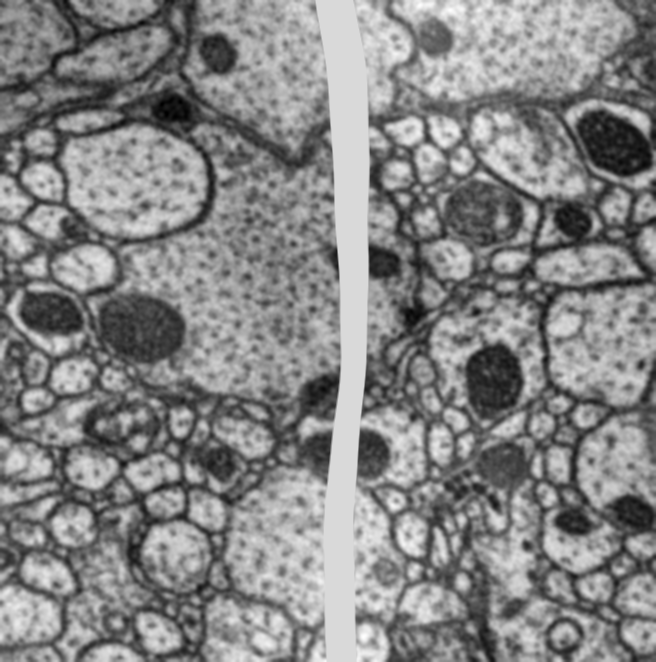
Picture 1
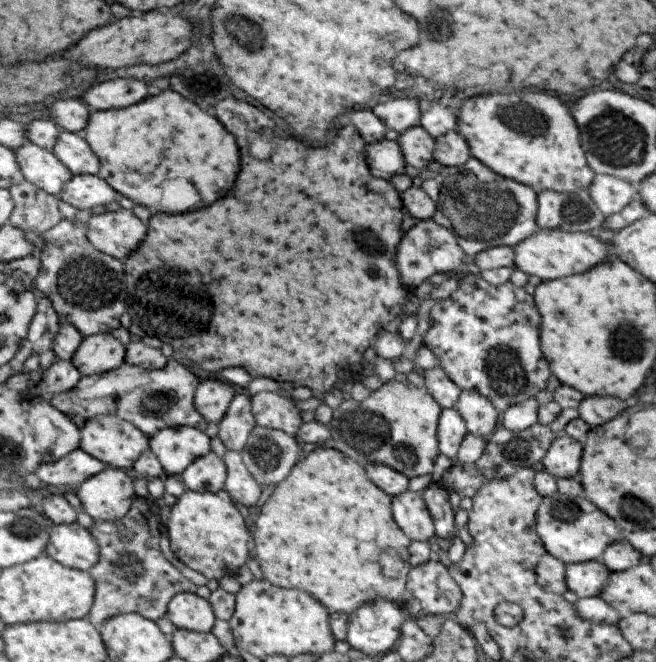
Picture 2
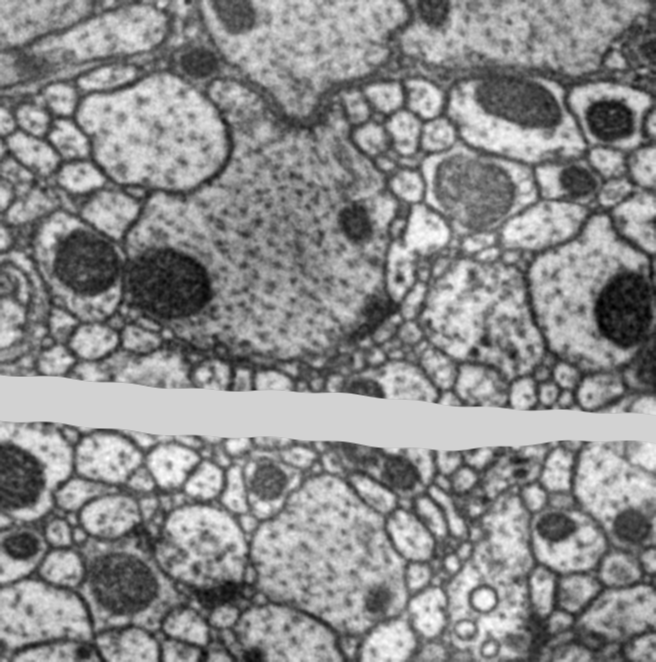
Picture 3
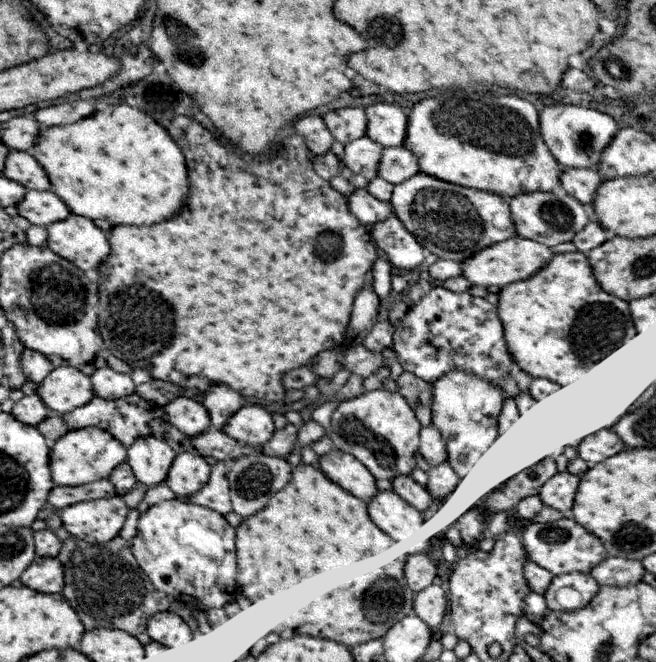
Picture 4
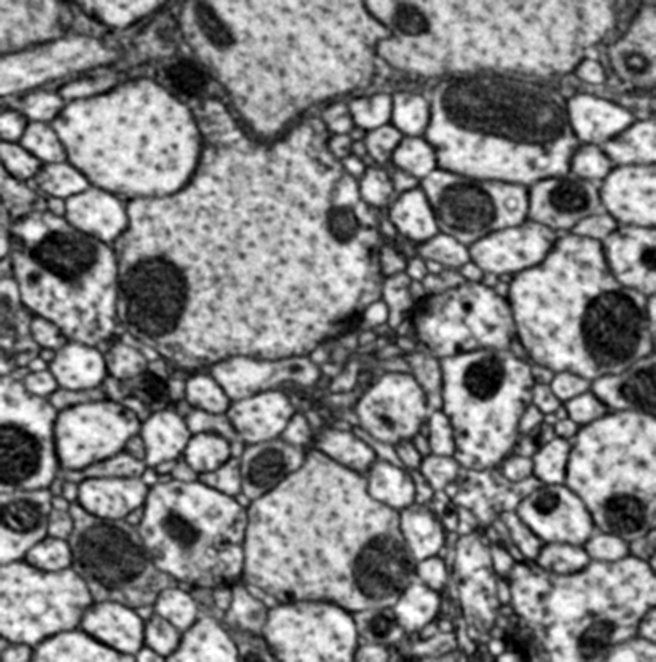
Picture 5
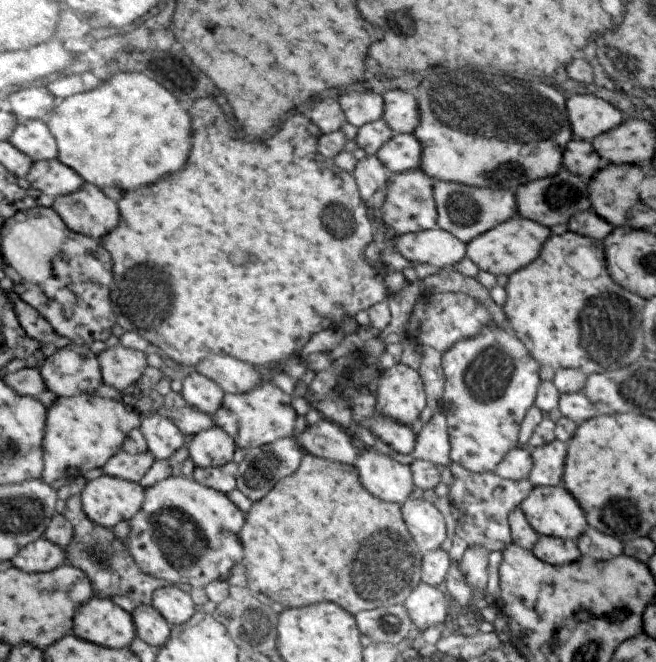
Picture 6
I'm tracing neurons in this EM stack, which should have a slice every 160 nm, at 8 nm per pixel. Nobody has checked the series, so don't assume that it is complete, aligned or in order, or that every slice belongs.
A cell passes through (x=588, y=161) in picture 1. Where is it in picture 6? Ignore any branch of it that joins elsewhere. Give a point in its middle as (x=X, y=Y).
(x=589, y=118)

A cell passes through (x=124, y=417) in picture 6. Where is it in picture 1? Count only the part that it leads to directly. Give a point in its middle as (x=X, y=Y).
(x=86, y=468)

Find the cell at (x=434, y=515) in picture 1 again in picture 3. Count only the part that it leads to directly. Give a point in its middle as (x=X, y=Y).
(x=523, y=466)

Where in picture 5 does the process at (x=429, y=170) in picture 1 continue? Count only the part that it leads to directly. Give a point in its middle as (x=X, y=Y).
(x=379, y=143)

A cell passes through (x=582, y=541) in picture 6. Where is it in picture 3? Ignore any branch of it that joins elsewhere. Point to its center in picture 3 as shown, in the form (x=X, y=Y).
(x=618, y=569)

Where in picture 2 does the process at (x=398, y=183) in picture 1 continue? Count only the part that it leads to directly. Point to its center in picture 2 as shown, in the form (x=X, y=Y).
(x=384, y=158)

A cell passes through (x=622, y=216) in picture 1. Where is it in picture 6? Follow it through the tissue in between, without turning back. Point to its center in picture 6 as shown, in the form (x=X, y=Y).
(x=580, y=158)

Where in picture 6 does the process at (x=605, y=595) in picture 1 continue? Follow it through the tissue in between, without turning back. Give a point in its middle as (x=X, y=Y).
(x=555, y=551)

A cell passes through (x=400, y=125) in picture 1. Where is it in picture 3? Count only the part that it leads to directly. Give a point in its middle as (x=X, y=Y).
(x=388, y=97)

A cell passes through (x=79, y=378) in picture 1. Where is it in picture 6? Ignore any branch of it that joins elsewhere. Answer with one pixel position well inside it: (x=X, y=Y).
(x=74, y=371)

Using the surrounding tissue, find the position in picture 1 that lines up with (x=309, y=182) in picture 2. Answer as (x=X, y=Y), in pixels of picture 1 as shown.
(x=274, y=199)

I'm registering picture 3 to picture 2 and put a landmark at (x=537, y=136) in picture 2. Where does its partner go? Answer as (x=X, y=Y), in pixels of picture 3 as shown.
(x=538, y=120)

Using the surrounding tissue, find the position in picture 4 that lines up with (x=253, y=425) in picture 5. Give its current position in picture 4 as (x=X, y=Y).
(x=235, y=440)

